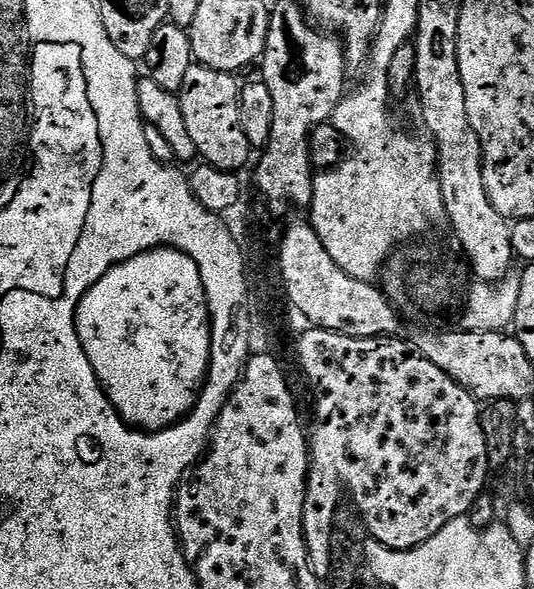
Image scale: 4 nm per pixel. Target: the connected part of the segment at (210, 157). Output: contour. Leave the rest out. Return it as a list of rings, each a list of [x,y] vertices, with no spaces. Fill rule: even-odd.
[[[193,65],[182,80],[179,91],[182,117],[186,121],[186,129],[190,132],[190,141],[195,154],[200,155],[209,167],[217,167],[223,171],[243,172],[248,163],[248,138],[242,129],[242,113],[240,112],[240,88],[236,83],[237,76],[226,71],[215,71],[209,67]]]

